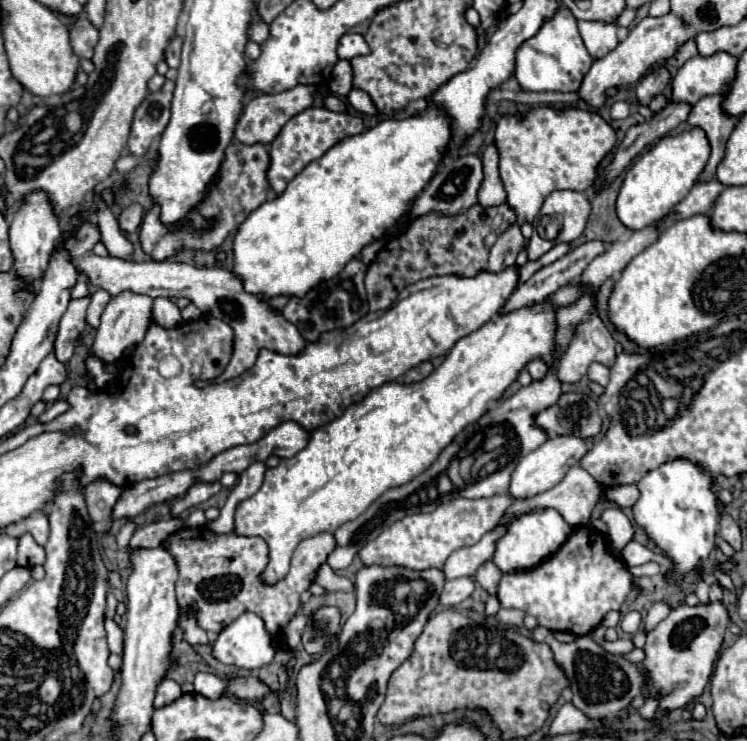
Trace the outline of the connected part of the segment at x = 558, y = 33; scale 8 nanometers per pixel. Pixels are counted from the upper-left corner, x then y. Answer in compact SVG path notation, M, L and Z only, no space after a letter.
M560 6L554 18L546 20L540 32L520 46L514 78L526 92L574 92L580 88L590 64L592 56L580 38L578 20L566 6Z

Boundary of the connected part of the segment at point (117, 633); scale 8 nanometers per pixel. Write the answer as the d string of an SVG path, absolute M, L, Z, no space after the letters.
M106 620L106 632L108 632L108 650L114 654L122 654L122 640L124 632L114 620Z

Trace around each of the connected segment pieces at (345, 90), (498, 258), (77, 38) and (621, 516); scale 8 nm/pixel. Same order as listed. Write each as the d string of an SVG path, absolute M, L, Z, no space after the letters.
M338 60L338 64L332 70L332 80L330 80L330 90L335 95L346 97L353 88L353 71L348 60Z
M512 224L510 228L506 228L506 232L502 232L502 236L498 236L496 244L490 250L490 266L488 266L490 272L500 272L512 266L522 246L524 246L524 236L520 232L520 226Z
M84 14L78 16L76 24L70 30L70 44L78 56L92 58L94 46L98 44L98 30L88 22L88 18Z
M610 508L602 514L602 520L608 524L608 536L612 538L610 544L616 548L616 550L622 550L630 540L632 540L632 534L634 534L634 528L632 528L632 522L626 518L626 514L620 510L620 508Z

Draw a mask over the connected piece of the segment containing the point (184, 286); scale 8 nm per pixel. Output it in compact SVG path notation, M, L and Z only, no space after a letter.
M90 254L86 258L76 260L76 268L88 276L88 280L112 296L118 296L124 290L132 290L138 294L148 294L152 298L188 298L192 304L196 304L202 314L214 316L218 320L224 320L234 330L234 356L230 364L226 366L224 374L218 380L232 380L244 374L254 366L254 360L258 358L258 352L262 348L296 356L306 348L306 340L302 340L298 328L290 324L282 314L276 314L268 308L268 302L262 296L254 296L244 292L240 278L236 278L230 270L220 268L198 268L194 264L184 262L132 262L122 258L100 258L96 254Z

